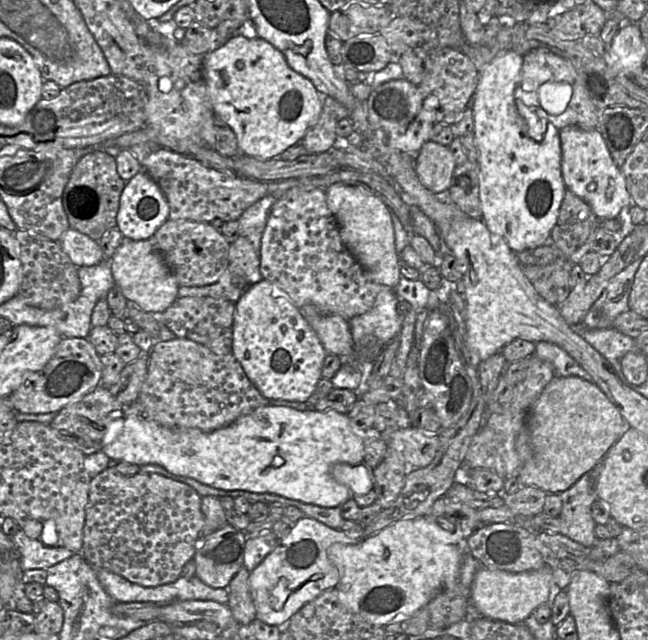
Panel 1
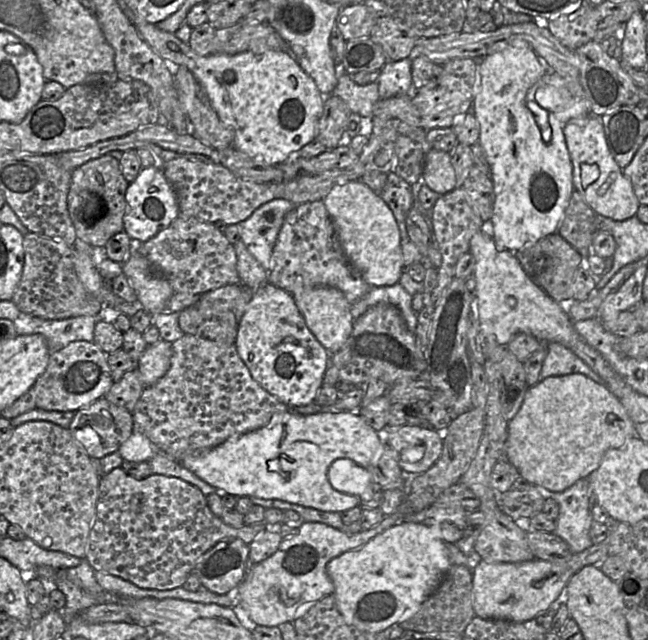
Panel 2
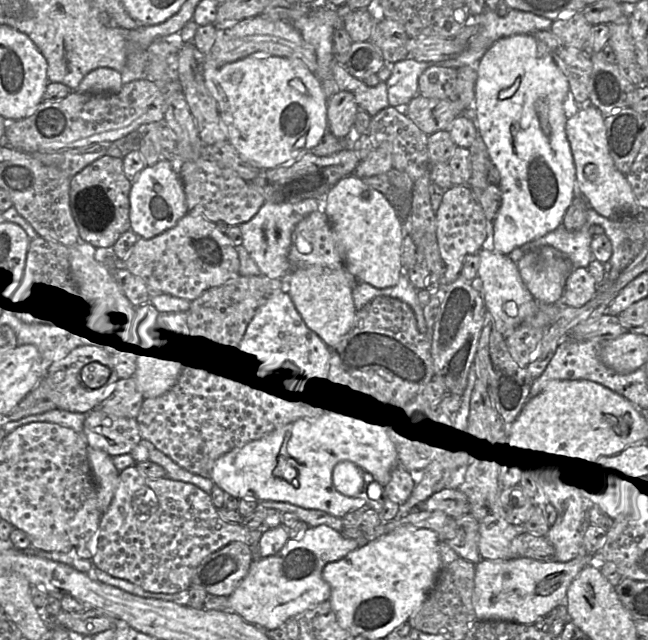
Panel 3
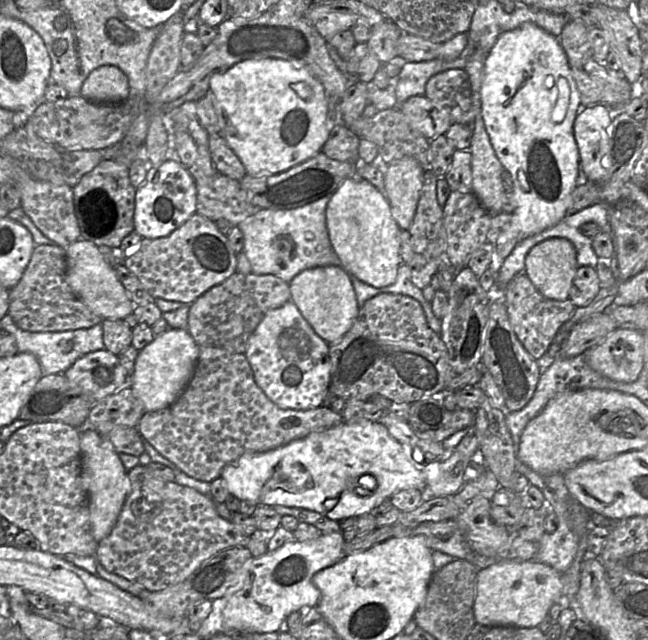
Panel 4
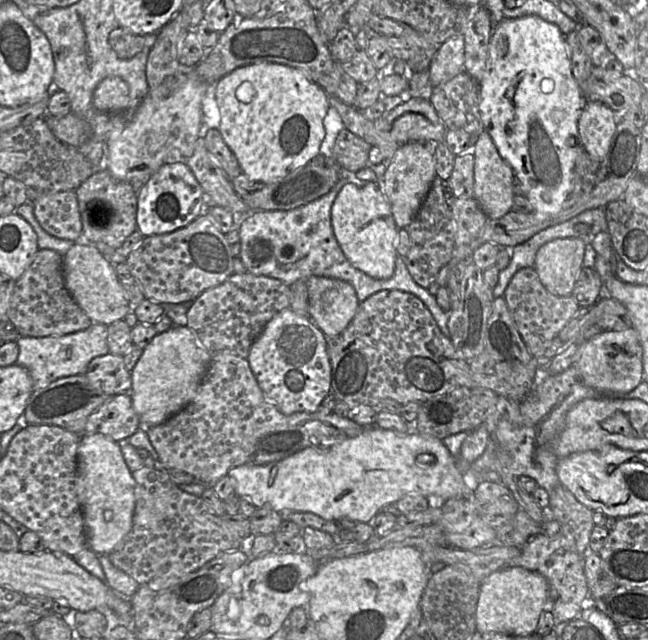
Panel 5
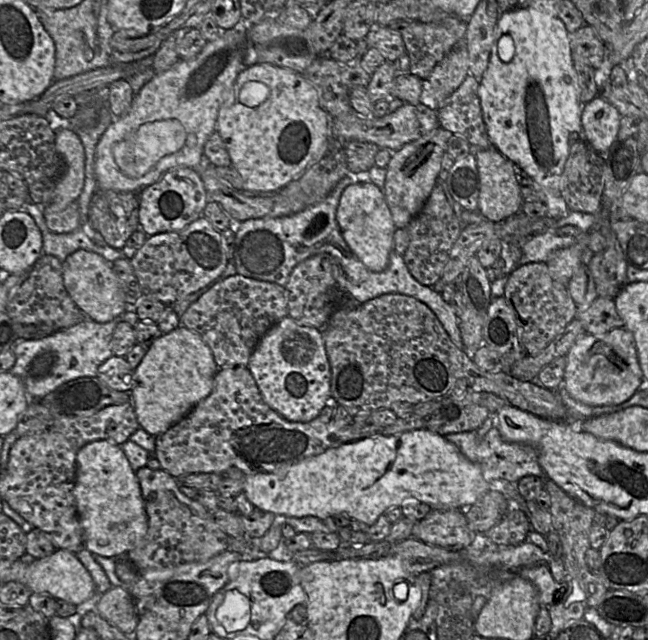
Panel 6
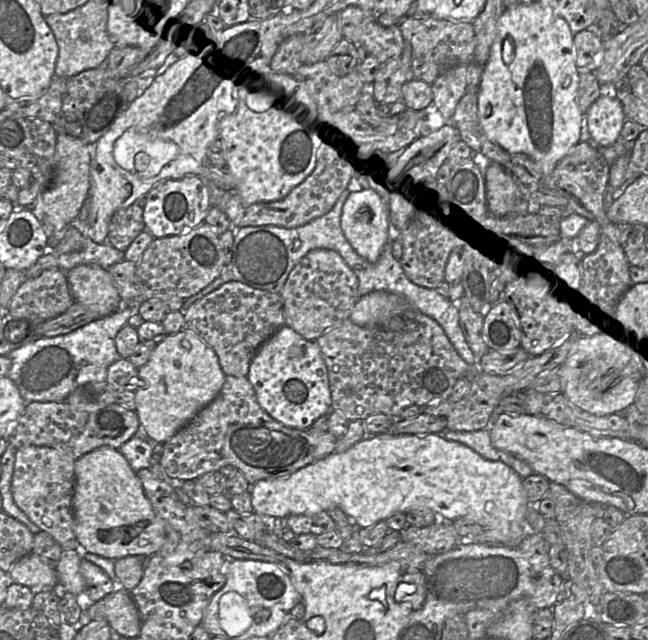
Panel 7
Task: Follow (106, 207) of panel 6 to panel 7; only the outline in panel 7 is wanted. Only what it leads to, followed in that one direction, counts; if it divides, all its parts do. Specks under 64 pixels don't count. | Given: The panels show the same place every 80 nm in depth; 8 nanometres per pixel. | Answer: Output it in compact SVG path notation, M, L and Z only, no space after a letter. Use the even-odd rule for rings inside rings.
M136 202L118 210L112 217L107 240L118 250L126 251L134 239L146 229L143 208Z

